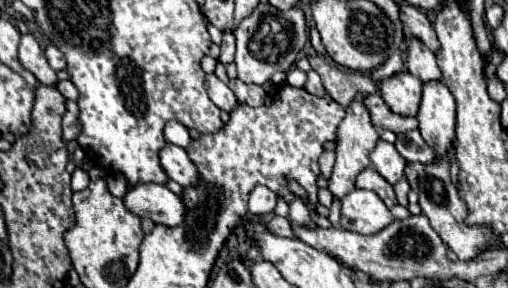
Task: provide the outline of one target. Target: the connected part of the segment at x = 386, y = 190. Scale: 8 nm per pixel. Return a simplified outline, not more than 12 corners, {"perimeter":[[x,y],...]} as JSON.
{"perimeter":[[373,167],[357,175],[355,187],[375,191],[389,209],[397,205],[391,187]]}

